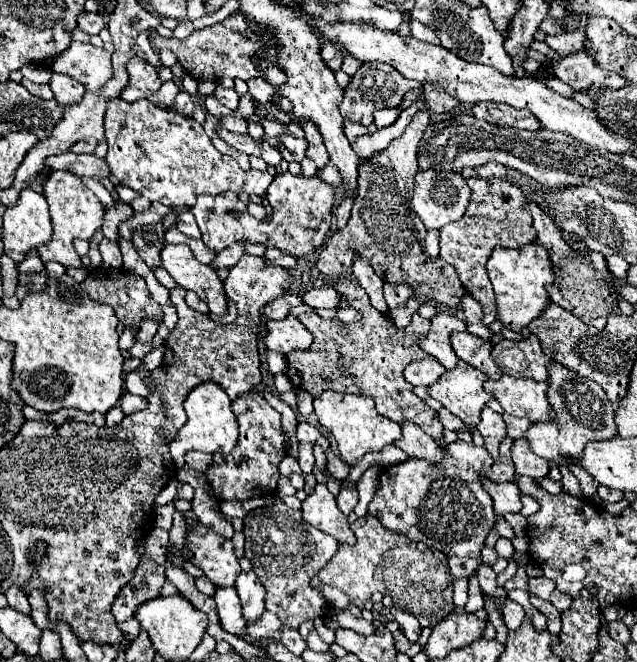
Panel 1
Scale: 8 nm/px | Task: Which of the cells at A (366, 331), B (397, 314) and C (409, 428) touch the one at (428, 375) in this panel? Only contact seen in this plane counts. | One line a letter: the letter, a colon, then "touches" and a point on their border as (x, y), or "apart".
A: touches (406, 366)
B: apart
C: apart

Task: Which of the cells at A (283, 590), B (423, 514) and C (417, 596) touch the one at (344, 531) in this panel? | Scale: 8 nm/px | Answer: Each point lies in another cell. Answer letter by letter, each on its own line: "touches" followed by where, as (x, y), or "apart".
A: touches (318, 528)
B: apart
C: touches (353, 534)

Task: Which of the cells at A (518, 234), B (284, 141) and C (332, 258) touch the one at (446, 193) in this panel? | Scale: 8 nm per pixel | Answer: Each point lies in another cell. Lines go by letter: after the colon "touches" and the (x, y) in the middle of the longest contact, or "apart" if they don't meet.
A: touches (465, 209)
B: apart
C: touches (411, 203)

